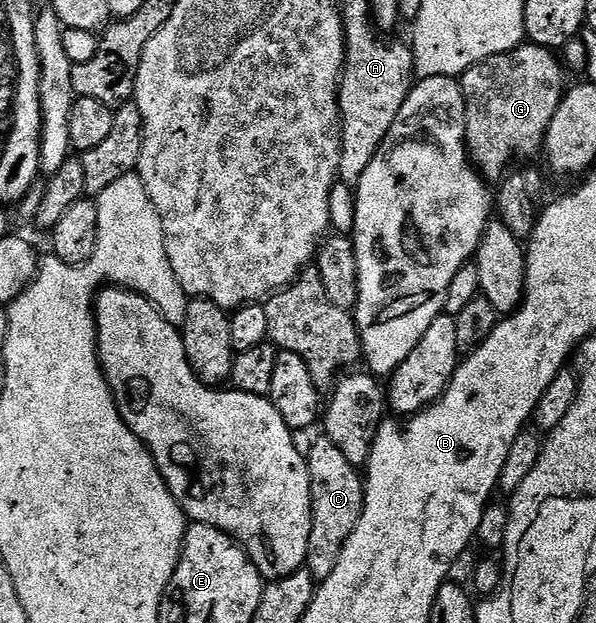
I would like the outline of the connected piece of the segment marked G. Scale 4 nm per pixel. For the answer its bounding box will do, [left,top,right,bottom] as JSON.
[459,42,566,182]

